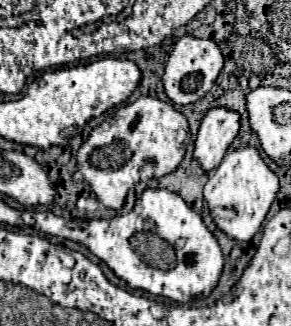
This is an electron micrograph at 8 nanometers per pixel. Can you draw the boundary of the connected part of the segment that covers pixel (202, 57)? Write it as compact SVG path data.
M186 34L176 42L170 60L166 64L166 72L164 72L166 96L178 106L200 100L212 88L222 68L224 68L224 56L220 46L212 38L196 38L192 34Z

